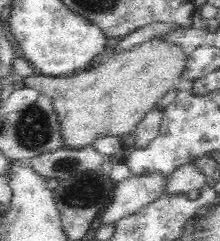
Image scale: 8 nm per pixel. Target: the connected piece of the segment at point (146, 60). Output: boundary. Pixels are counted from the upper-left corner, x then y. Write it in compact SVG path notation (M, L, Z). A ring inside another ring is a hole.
M152 38L135 46L131 51L117 53L70 76L49 77L41 74L35 76L24 74L22 81L25 87L35 89L51 100L59 122L61 146L67 149L83 149L87 145L92 146L97 139L103 137L121 138L123 135L133 134L136 125L145 114L159 103L182 77L186 57L181 48Z

